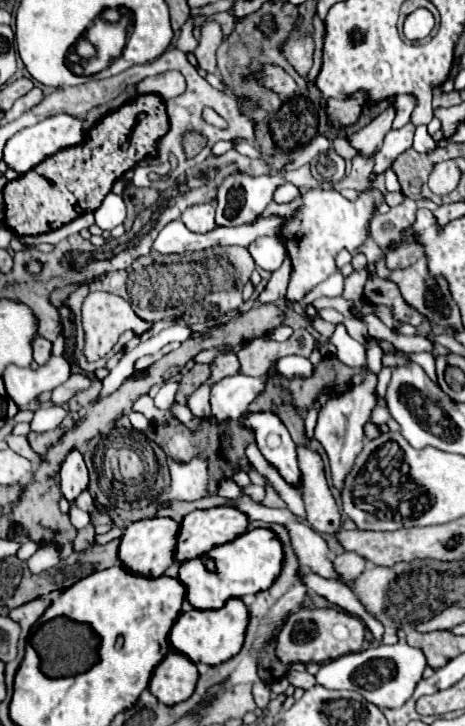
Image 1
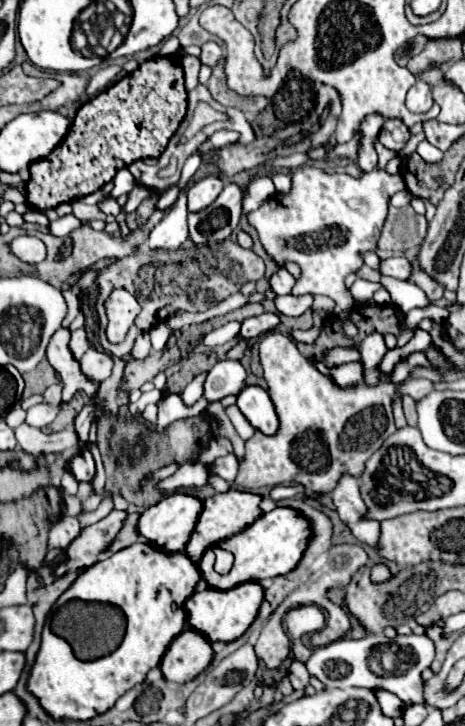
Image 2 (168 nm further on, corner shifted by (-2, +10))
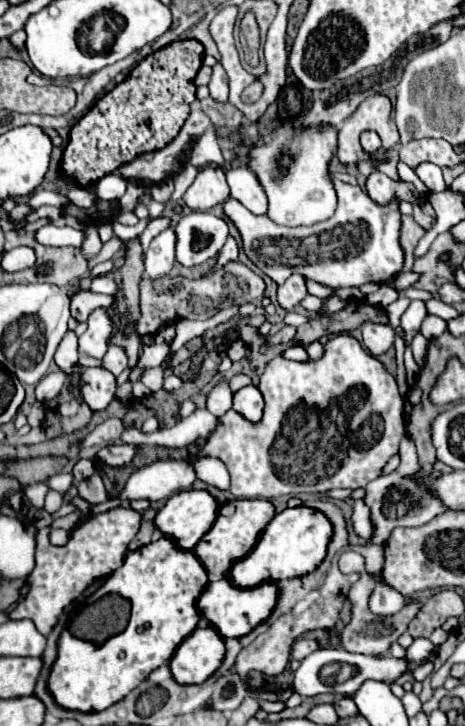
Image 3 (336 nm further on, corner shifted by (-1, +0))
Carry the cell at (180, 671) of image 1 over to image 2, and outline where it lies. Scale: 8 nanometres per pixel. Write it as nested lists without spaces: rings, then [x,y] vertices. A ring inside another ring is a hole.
[[[184,630],[168,646],[160,662],[160,670],[166,680],[184,684],[184,682],[194,680],[210,664],[212,654],[214,654],[212,646],[202,634],[194,630]]]

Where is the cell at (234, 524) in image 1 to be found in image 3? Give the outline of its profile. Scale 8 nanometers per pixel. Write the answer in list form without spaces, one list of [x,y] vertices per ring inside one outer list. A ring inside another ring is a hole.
[[[233,500],[231,506],[233,506],[233,512],[229,516],[219,514],[213,528],[195,546],[197,558],[207,568],[209,582],[215,582],[227,576],[231,572],[231,566],[253,550],[253,546],[259,542],[259,536],[275,516],[275,506],[269,500]]]

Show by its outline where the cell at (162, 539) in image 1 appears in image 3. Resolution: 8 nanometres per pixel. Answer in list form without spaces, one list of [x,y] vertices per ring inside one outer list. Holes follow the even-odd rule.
[[[185,490],[185,492],[173,494],[167,500],[167,504],[159,510],[159,514],[155,518],[155,526],[165,536],[175,540],[175,544],[179,548],[193,550],[197,546],[197,542],[203,538],[203,534],[207,534],[211,530],[213,522],[217,520],[217,512],[219,512],[219,502],[207,490]]]

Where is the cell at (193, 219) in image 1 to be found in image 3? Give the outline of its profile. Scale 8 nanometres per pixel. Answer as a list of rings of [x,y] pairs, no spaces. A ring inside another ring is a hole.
[[[203,166],[191,188],[185,192],[183,202],[199,212],[213,208],[229,198],[229,186],[225,172],[219,166]]]

